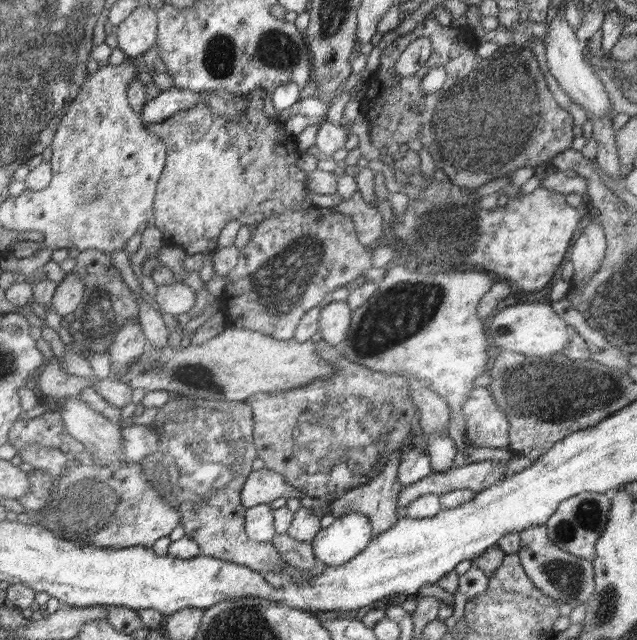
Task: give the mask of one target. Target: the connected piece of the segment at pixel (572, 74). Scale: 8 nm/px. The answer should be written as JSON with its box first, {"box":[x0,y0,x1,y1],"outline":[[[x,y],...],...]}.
{"box":[545,16,613,116],"outline":[[[556,16],[552,21],[545,20],[549,31],[546,33],[546,62],[550,72],[559,83],[561,90],[571,98],[573,104],[579,104],[589,114],[600,116],[613,107],[605,86],[601,83],[594,68],[583,59],[583,45],[576,37],[573,27],[565,21],[564,16]]]}

